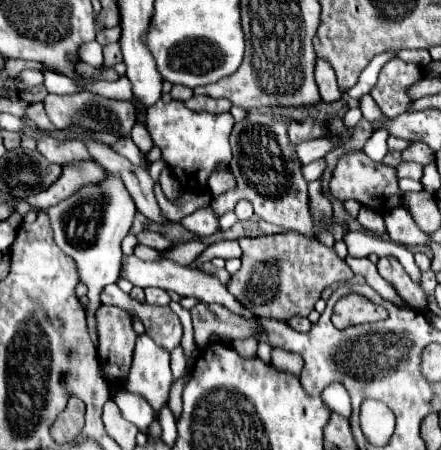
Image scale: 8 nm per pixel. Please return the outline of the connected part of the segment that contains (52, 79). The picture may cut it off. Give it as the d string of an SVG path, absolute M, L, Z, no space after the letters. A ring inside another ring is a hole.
M45 72L45 82L47 82L49 92L55 92L55 94L75 94L75 92L81 92L79 80L75 82L71 78L67 78L67 76L61 76L61 74Z

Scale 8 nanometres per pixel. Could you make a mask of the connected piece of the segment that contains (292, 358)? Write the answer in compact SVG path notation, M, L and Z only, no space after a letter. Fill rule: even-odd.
M275 348L271 353L270 365L275 369L299 376L303 369L303 359L299 354Z

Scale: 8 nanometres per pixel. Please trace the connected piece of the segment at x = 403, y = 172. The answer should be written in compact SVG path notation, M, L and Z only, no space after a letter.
M401 162L399 168L397 168L397 178L415 178L419 180L423 174L423 166L421 164L415 164L415 162Z

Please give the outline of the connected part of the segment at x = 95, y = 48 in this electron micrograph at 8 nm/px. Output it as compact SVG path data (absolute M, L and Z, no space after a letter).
M93 40L93 42L87 42L87 44L81 44L79 48L79 56L85 58L87 64L93 64L93 66L99 66L103 62L103 46Z

